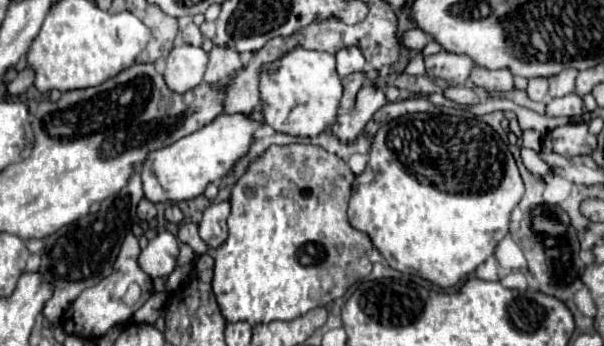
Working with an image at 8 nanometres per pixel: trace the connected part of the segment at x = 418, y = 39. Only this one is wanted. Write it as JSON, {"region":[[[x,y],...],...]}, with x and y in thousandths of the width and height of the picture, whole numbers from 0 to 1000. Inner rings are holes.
{"region":[[[680,81],[680,87],[667,92],[667,104],[664,104],[664,127],[667,127],[674,145],[690,145],[690,150],[697,150],[707,121],[710,121],[710,104],[707,104],[700,87],[694,87],[694,81]]]}

